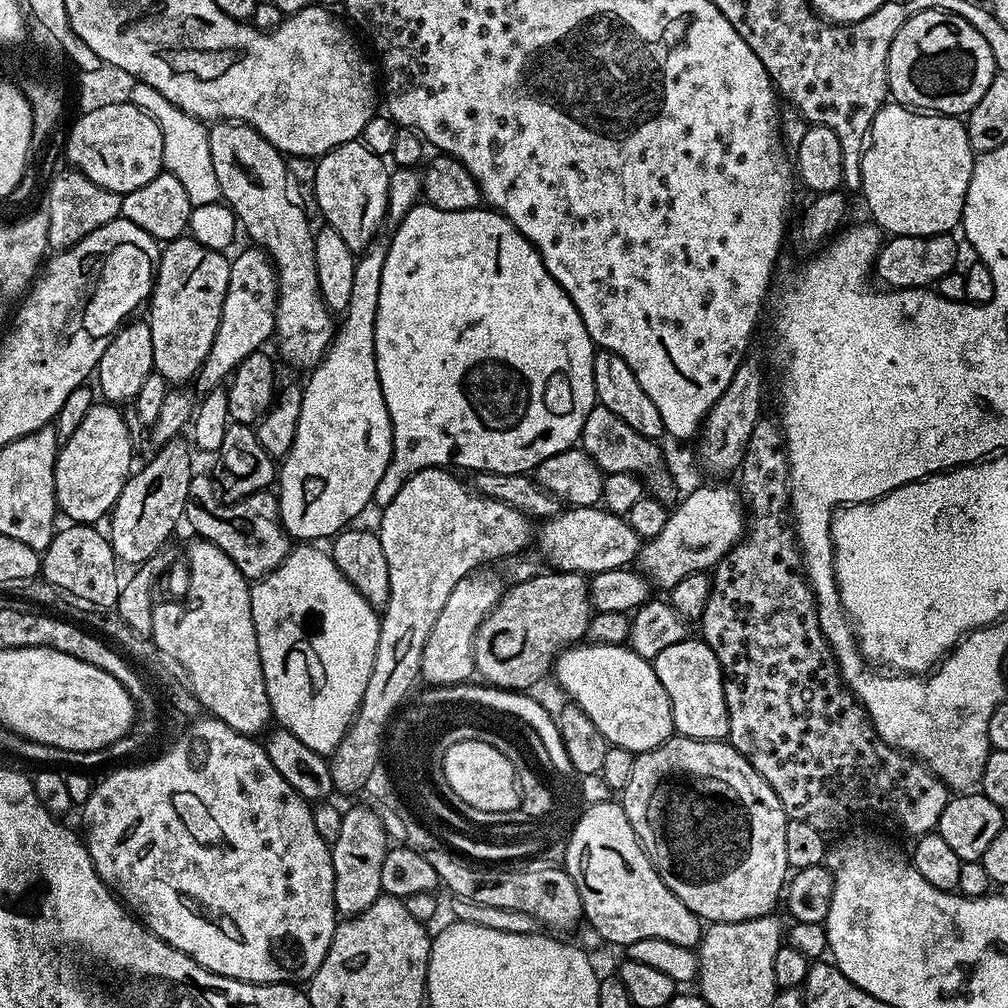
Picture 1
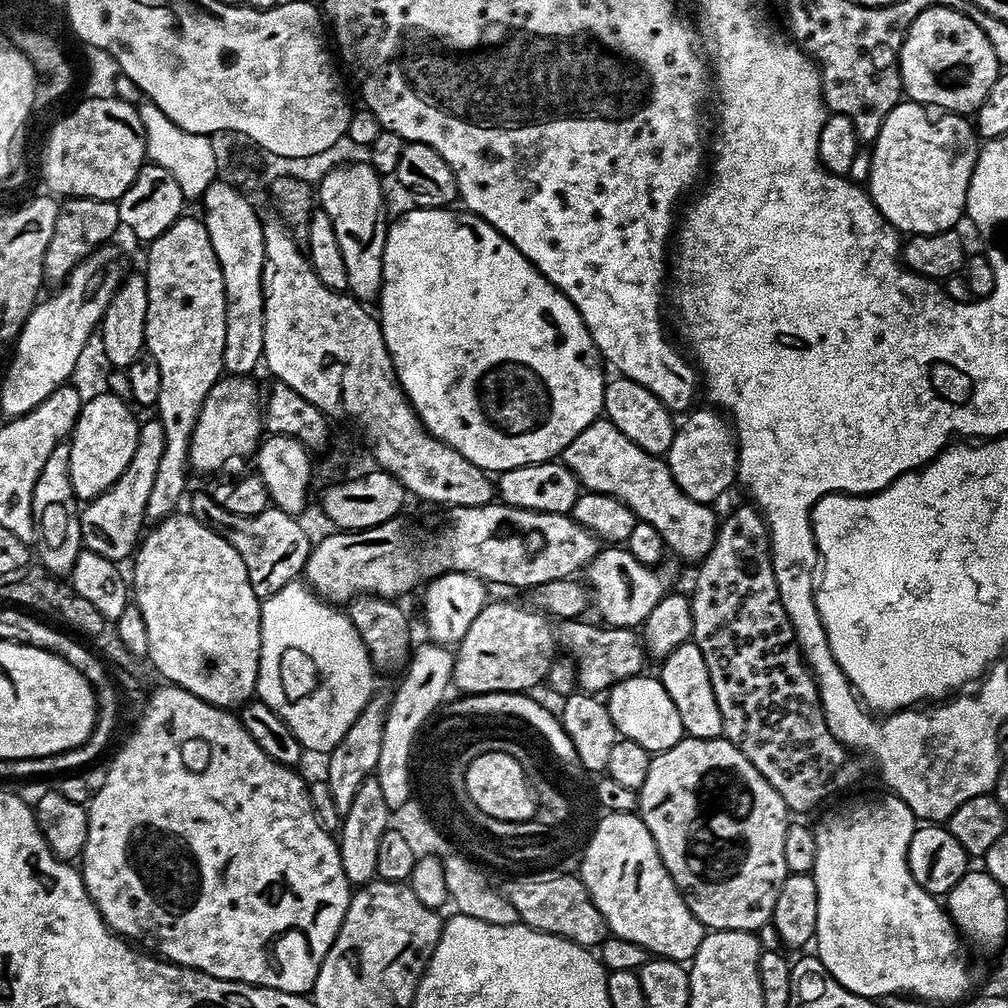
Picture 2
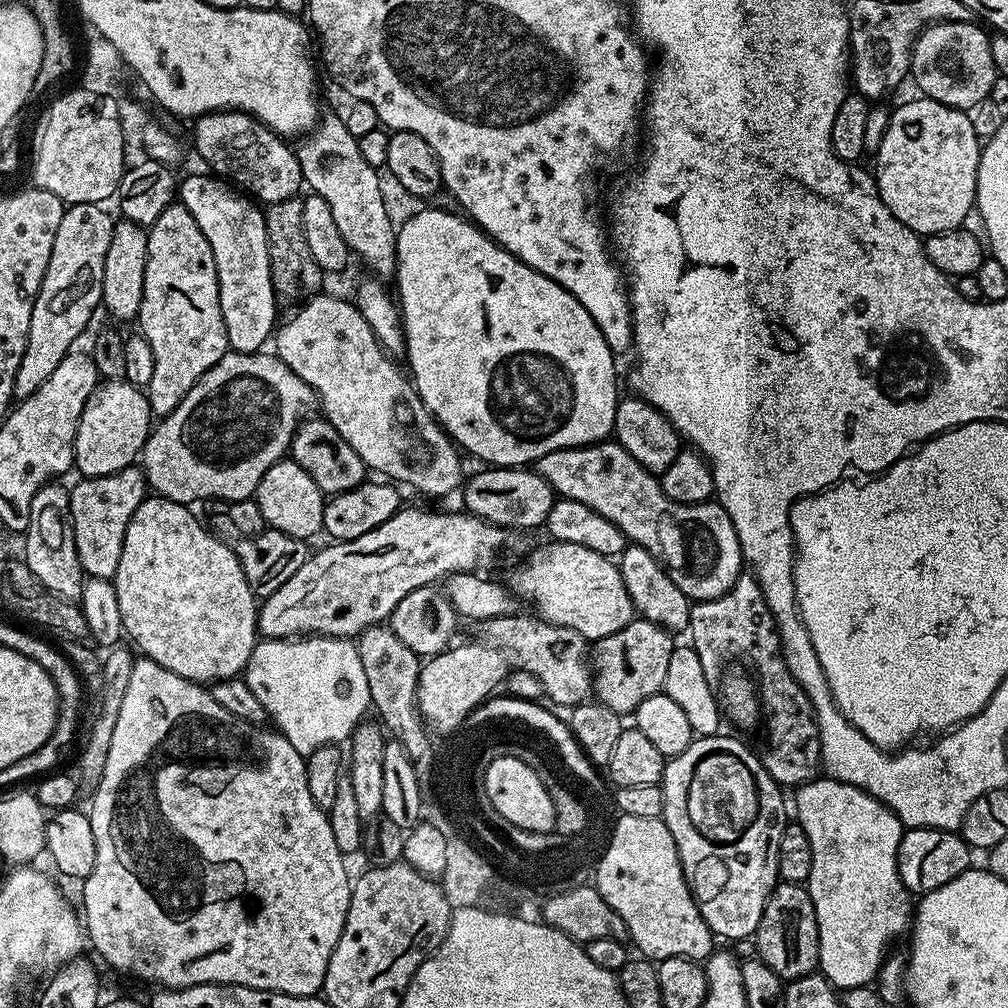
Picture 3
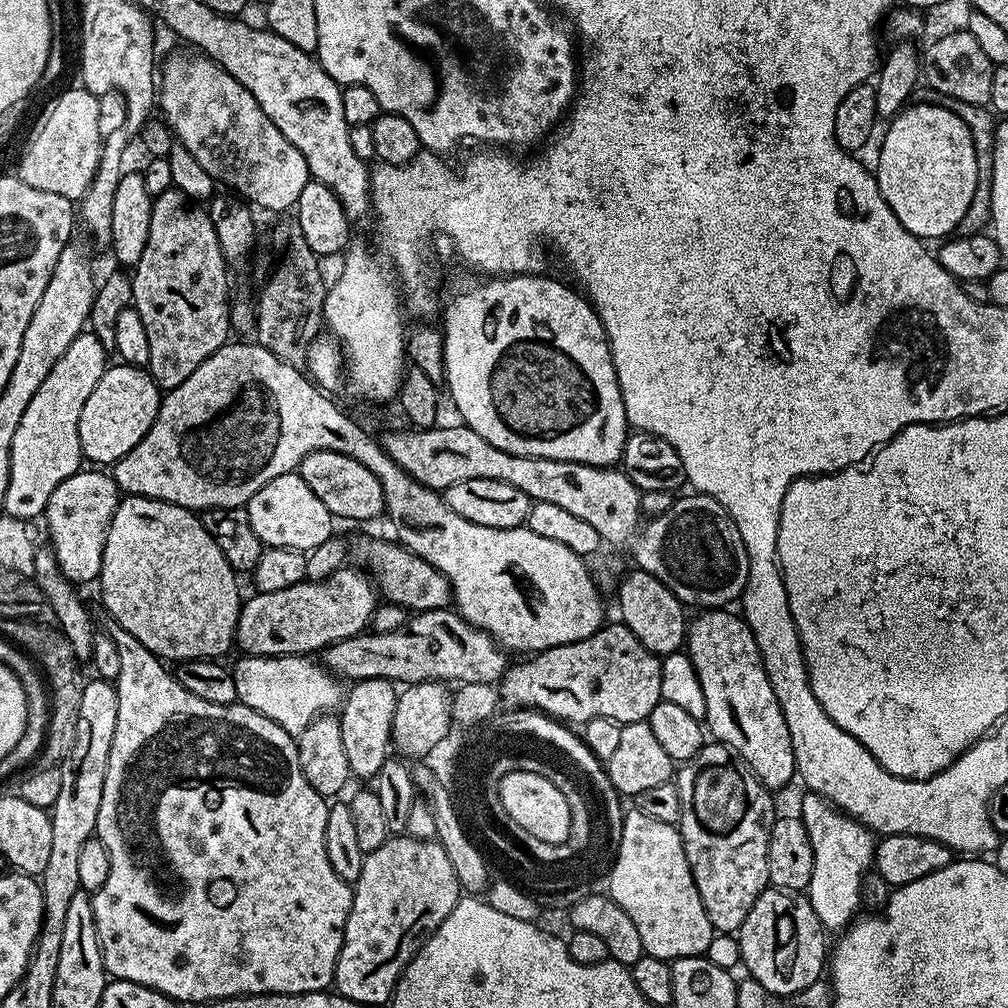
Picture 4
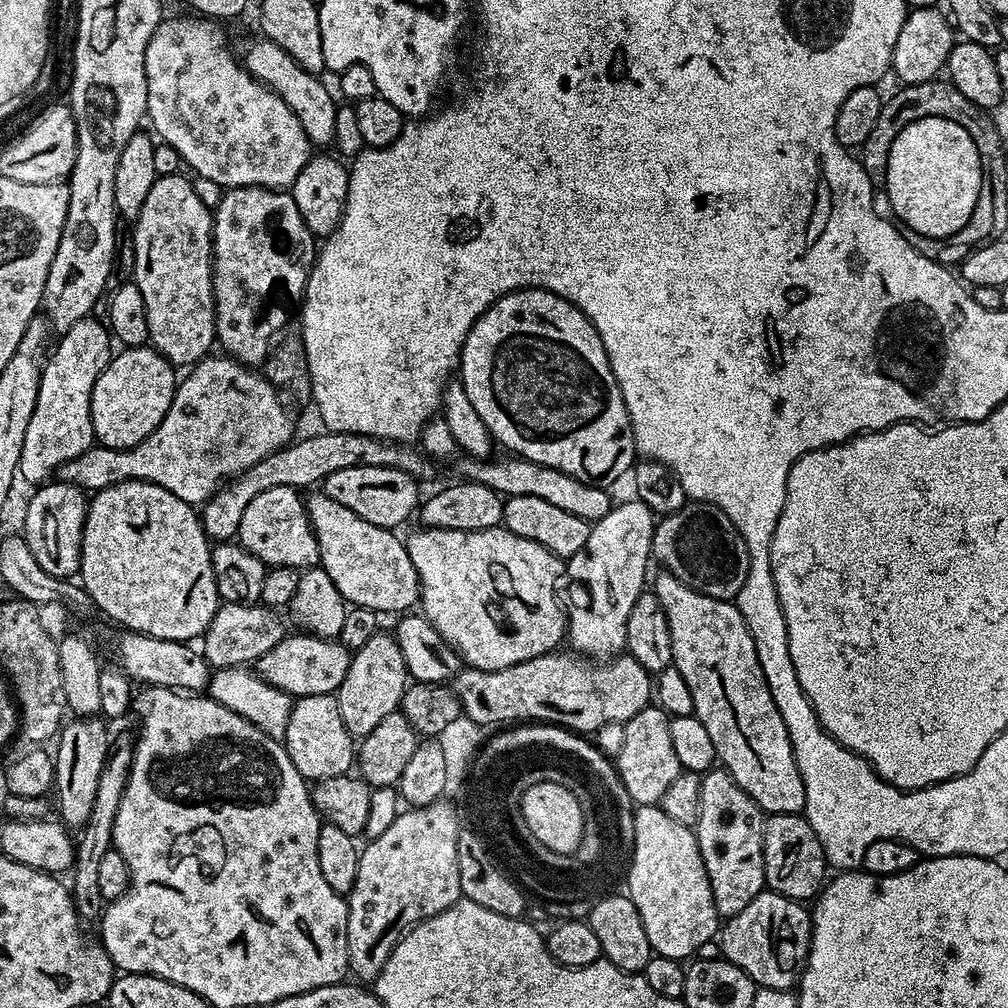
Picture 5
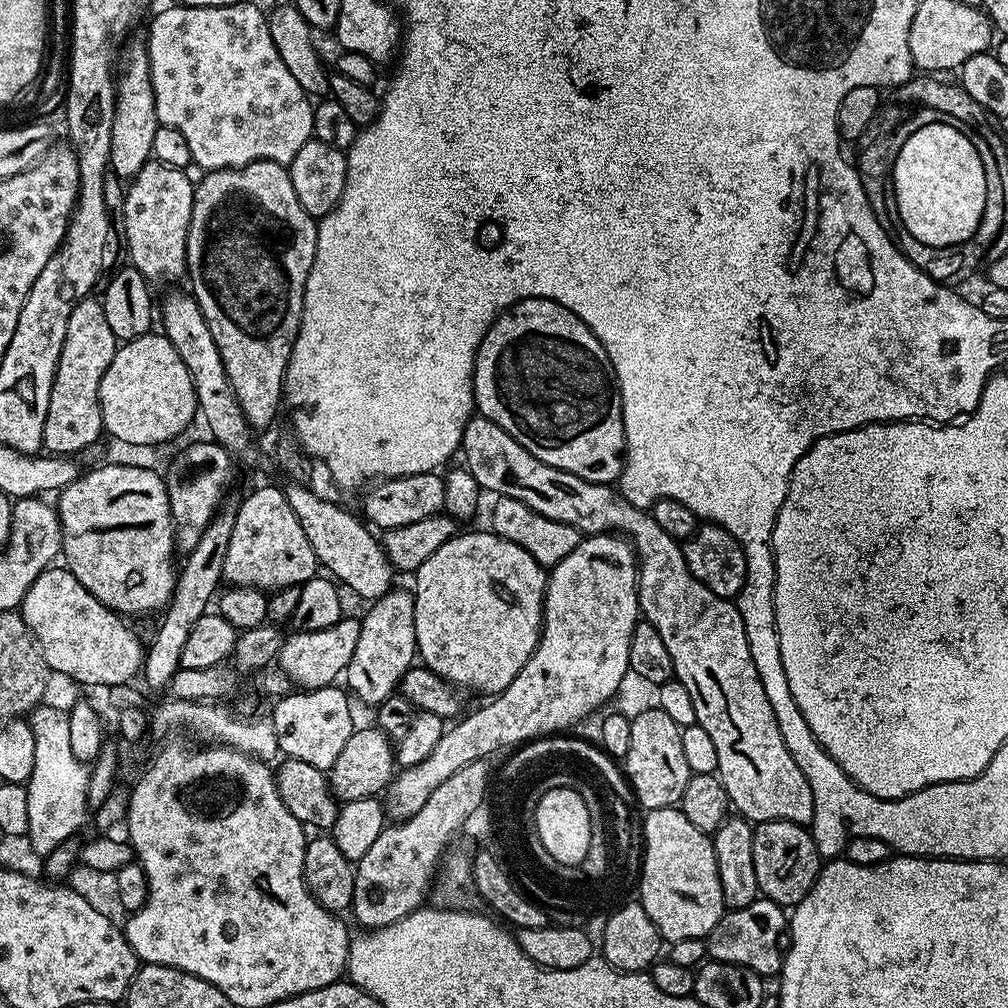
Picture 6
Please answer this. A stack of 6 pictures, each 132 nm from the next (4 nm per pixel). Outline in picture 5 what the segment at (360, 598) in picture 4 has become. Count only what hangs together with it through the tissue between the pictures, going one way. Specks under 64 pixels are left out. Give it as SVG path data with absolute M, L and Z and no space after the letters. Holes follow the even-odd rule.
M225 604L214 614L210 626L203 634L202 653L213 669L239 668L255 665L266 650L278 646L286 634L284 620L279 611L265 608L263 604Z

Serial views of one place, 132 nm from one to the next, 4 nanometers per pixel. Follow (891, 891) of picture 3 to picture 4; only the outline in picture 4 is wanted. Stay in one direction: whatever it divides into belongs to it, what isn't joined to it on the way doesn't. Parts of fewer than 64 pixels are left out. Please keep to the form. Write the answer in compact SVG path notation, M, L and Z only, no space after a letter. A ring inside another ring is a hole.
M809 791L803 795L798 815L806 826L806 834L810 834L810 846L814 850L814 874L810 874L806 895L825 929L843 930L861 911L860 887L864 884L864 875L874 864L874 836L853 816L841 812L826 798Z

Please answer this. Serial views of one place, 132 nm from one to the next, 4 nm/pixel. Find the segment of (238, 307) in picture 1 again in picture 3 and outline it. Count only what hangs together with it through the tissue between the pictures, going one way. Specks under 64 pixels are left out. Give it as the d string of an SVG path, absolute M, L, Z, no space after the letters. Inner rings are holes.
M133 466L114 474L89 476L77 481L76 485L71 485L68 497L74 526L74 546L78 546L78 562L89 577L112 580L118 570L118 558L122 558L126 526L130 526L134 510L138 510L150 492L144 479L144 469Z

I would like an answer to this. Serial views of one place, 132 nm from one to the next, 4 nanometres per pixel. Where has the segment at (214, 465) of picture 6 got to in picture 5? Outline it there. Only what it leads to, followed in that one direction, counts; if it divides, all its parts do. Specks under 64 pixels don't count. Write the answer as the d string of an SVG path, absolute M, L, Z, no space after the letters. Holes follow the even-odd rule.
M320 430L317 436L299 440L289 444L287 448L281 448L280 451L270 454L235 480L229 480L223 488L217 490L207 504L203 505L199 517L209 541L231 541L240 531L242 514L246 506L250 506L250 502L254 502L254 498L258 498L262 490L270 490L274 486L308 490L319 485L330 474L334 474L334 470L350 470L350 466L397 468L417 478L430 475L434 468L433 461L415 447L397 444L391 440L379 440L376 436Z

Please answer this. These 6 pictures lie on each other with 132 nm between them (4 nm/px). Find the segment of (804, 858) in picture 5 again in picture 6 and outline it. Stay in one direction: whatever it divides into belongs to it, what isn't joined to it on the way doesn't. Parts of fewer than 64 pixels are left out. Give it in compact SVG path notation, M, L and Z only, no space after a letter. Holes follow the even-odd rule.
M761 820L752 829L754 834L754 874L758 878L760 896L772 900L781 906L795 906L806 898L806 894L814 886L822 867L822 857L811 831L805 825L786 822L785 820Z

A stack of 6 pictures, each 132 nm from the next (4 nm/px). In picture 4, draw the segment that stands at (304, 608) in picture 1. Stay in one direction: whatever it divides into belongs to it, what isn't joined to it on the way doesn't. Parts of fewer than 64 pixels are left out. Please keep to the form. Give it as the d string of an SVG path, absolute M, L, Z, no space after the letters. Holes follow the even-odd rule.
M250 656L239 657L236 665L231 665L234 686L237 688L236 699L239 703L258 710L270 722L278 722L293 738L300 736L310 722L317 716L323 716L339 709L342 703L341 681L333 676L323 663L303 656Z

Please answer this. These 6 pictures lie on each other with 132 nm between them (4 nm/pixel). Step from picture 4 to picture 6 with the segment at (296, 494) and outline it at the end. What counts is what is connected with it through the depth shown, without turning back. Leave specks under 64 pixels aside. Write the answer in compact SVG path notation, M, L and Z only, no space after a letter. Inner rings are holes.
M256 488L244 501L239 501L234 522L234 534L230 534L230 550L226 550L224 563L224 580L229 585L241 584L247 588L275 590L291 584L304 584L317 575L318 561L310 546L310 538L302 531L294 510L290 510L290 502L283 491L277 488Z

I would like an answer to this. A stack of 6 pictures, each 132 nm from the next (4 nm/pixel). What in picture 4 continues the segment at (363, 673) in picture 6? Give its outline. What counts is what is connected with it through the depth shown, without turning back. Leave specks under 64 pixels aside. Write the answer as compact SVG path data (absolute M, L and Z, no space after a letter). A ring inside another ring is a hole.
M382 678L358 680L347 689L338 709L342 726L342 746L346 746L346 762L350 762L352 776L371 781L390 756L392 723L396 709L398 688L393 681ZM389 748L389 752L388 752Z

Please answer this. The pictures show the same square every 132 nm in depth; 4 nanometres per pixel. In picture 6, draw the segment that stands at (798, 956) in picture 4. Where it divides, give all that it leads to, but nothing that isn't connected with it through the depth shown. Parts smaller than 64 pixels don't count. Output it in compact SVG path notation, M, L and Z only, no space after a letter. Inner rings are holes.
M758 898L748 908L733 908L725 911L724 917L714 926L706 938L707 955L718 962L737 964L754 970L765 978L776 978L784 964L785 949L782 941L786 936L786 912L772 900Z

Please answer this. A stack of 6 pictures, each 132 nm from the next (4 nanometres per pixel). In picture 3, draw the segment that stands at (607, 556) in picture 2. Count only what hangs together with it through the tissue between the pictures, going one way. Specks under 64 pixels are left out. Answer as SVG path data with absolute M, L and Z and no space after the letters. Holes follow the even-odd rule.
M574 542L547 543L527 553L514 584L515 595L521 601L529 600L536 616L554 626L570 626L589 642L618 634L622 626L634 619L626 582L622 582L619 567L609 557L586 550L586 546L574 546Z

